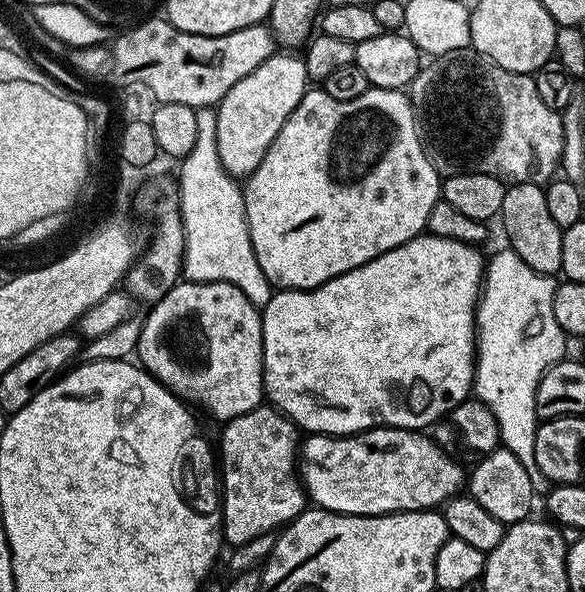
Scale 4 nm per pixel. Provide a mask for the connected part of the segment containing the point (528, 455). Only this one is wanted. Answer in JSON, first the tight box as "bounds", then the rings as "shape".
{"bounds":[473,247,566,495],"shape":[[[502,247],[492,258],[488,258],[483,278],[483,288],[477,303],[477,364],[473,371],[473,393],[476,400],[482,401],[498,421],[500,440],[504,448],[510,449],[527,467],[527,475],[531,475],[531,487],[534,494],[544,495],[549,492],[550,482],[544,480],[539,471],[539,463],[535,463],[535,435],[539,418],[537,416],[537,388],[543,375],[556,361],[566,356],[565,332],[555,323],[553,296],[557,290],[552,276],[531,271],[519,255],[508,247]]]}

